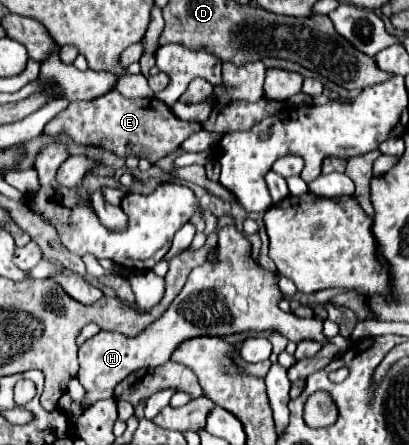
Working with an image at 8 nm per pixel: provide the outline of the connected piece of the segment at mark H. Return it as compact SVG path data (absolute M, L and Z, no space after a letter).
M224 227L218 237L220 263L204 263L200 267L194 267L180 295L170 303L162 317L146 327L146 331L140 331L134 337L126 337L116 331L100 331L80 347L78 381L84 387L86 395L80 403L72 401L70 409L66 409L72 425L78 421L78 415L82 415L86 407L90 407L90 403L114 397L116 385L130 373L138 369L154 369L166 363L172 351L190 337L226 337L240 331L278 331L294 343L302 339L314 339L320 343L328 341L322 335L322 321L302 319L278 307L278 303L282 301L278 275L268 273L258 263L254 263L254 259L250 259L250 241L244 233L238 233L236 227Z

